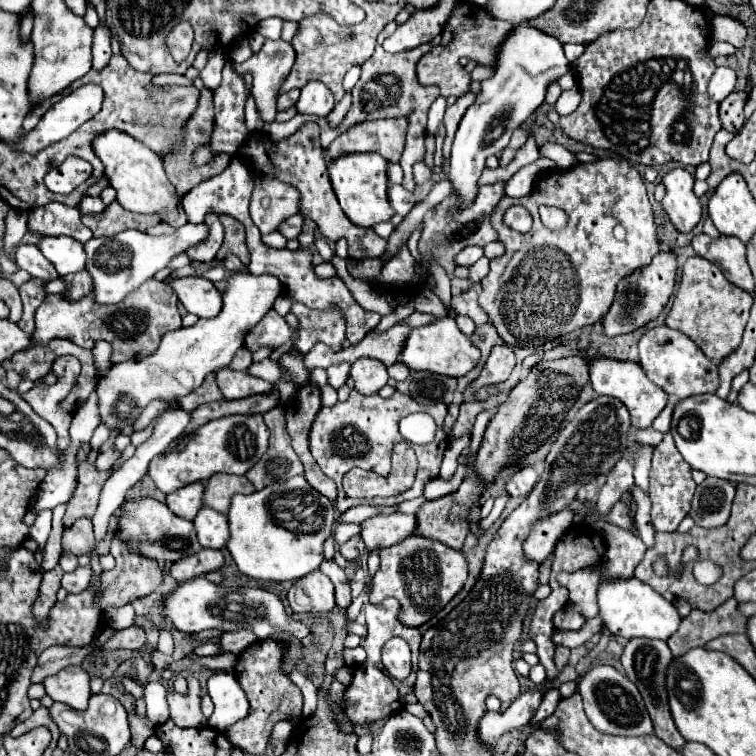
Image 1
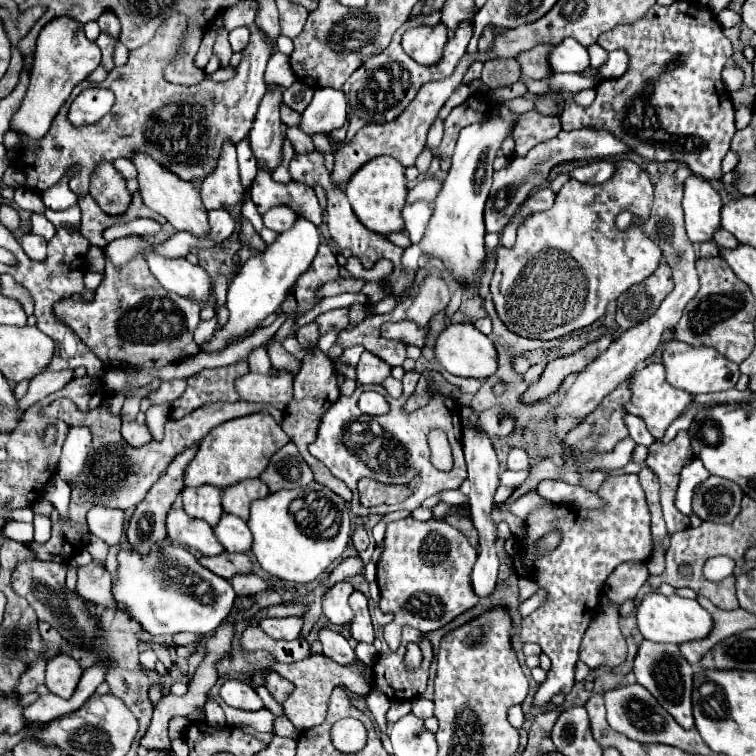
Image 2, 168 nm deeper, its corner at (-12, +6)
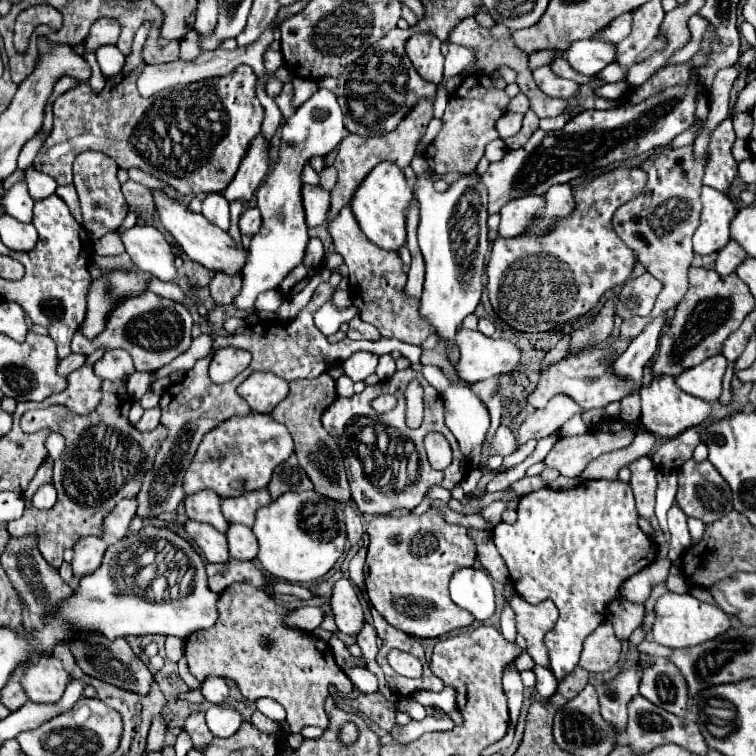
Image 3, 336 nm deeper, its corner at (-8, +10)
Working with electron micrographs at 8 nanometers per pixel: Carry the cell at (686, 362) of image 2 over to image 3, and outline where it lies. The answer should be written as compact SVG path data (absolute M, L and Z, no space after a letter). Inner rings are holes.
M720 355L710 357L702 365L696 365L696 369L688 369L688 373L682 373L682 377L676 377L676 385L680 385L682 391L702 399L702 401L718 401L722 395L722 377L726 371L728 361Z

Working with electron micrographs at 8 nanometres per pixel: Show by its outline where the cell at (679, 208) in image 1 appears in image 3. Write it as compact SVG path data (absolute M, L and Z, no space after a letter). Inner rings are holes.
M704 187L702 189L702 217L700 217L700 229L696 229L694 233L694 251L698 255L714 255L720 249L724 249L730 241L730 223L736 217L736 207L734 203L720 191L712 189L712 187Z

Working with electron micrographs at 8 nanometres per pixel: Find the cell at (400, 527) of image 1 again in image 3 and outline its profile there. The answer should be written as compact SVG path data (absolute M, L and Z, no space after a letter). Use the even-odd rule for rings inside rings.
M518 497L508 499L508 501L494 501L494 503L490 503L486 509L482 509L480 515L494 527L494 525L498 525L498 523L502 521L502 513L504 513L506 509L516 509L516 505L518 505Z

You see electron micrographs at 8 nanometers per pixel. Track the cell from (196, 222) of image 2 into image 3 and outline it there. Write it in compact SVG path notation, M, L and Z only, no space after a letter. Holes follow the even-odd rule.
M154 191L154 203L156 203L156 209L160 213L160 221L164 225L164 229L168 233L172 233L172 237L180 243L180 247L184 249L184 253L204 265L206 269L210 271L216 271L216 273L226 273L230 277L234 275L242 275L242 269L244 269L244 263L248 259L248 249L238 245L230 235L228 231L222 231L220 227L212 225L204 215L200 213L190 213L186 209L186 205L178 203L176 199L170 199L164 191Z

